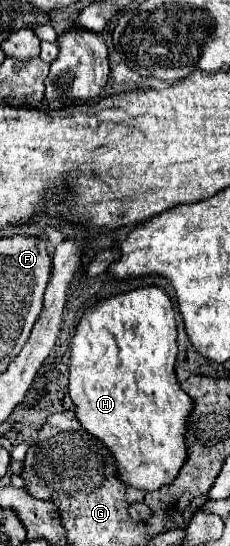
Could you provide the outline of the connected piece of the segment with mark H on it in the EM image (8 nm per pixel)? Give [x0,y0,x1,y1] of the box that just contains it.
[70,286,192,490]

